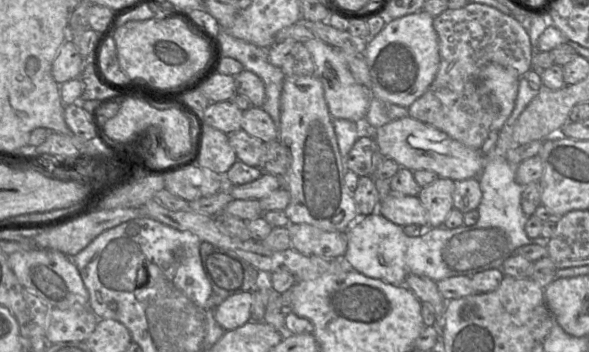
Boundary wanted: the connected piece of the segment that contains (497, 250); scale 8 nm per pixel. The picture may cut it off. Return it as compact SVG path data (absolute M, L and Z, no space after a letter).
M506 123L500 131L495 147L485 156L478 181L482 199L477 208L478 221L472 226L454 229L441 226L431 228L419 237L409 237L403 227L391 222L379 212L360 217L346 231L347 250L342 258L346 266L367 277L380 279L392 285L404 285L409 274L425 276L438 282L454 276L467 276L489 269L501 269L506 259L525 245L545 245L541 237L531 239L525 232L528 220L521 207L522 185L515 179L516 167L508 162L506 153L515 146L512 127Z

